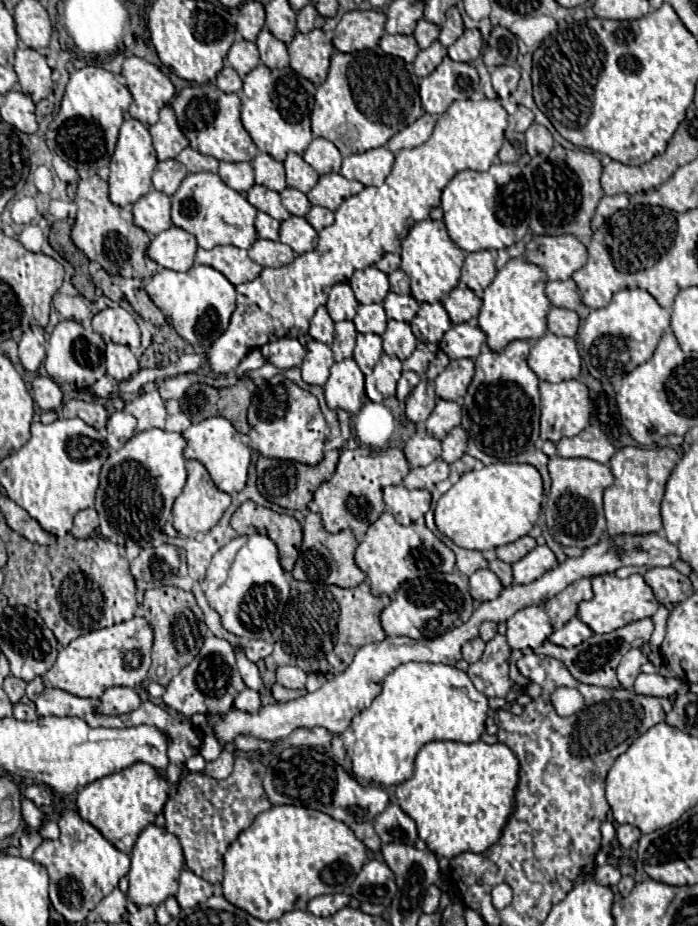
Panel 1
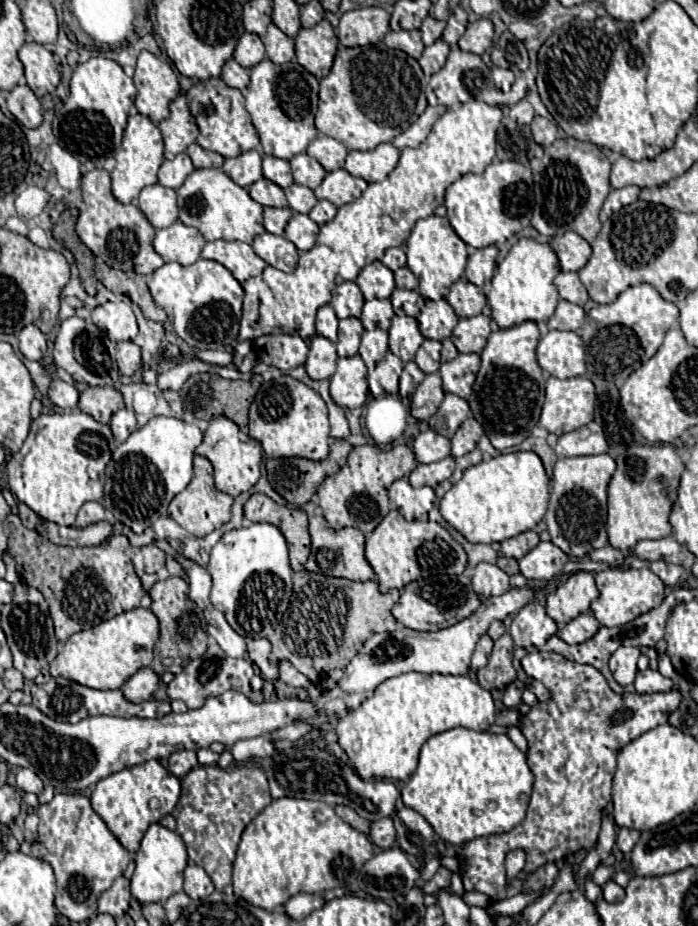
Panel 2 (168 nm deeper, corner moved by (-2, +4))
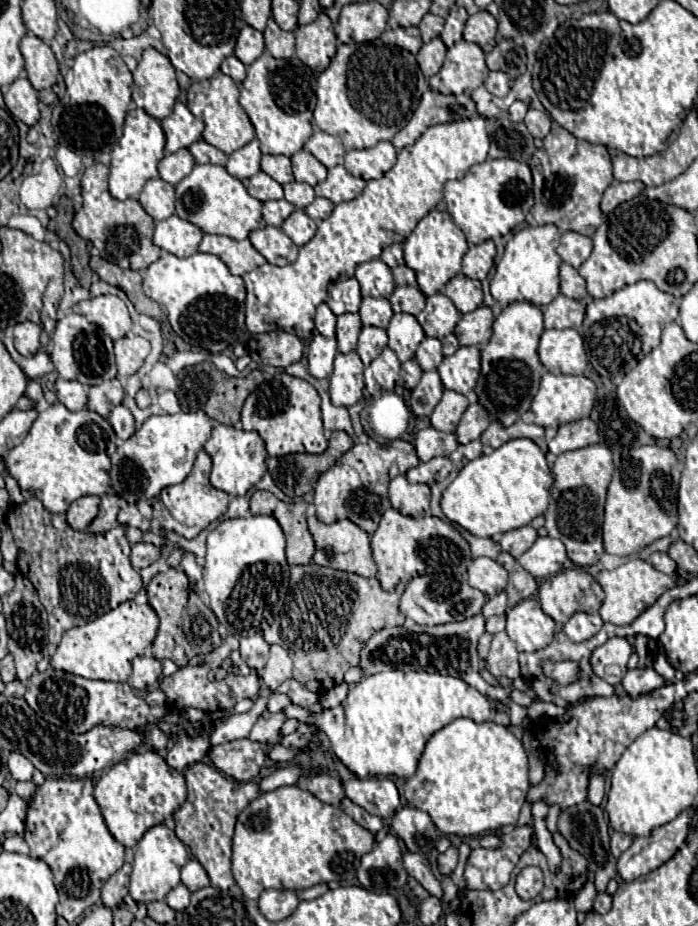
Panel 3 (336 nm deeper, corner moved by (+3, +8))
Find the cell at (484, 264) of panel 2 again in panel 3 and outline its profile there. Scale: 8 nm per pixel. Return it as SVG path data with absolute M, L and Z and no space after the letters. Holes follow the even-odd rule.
M493 240L469 246L467 254L463 256L463 274L473 280L485 280L489 270L493 268L493 258L495 258Z

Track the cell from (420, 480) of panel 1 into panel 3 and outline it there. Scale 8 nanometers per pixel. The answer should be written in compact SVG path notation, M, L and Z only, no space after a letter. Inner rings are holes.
M433 458L429 462L421 462L419 466L411 468L405 476L409 482L425 482L425 484L435 484L443 482L451 472L451 460L449 458Z

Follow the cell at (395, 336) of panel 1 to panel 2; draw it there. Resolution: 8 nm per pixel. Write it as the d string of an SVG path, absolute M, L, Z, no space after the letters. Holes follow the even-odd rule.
M394 316L392 318L392 326L388 330L388 336L390 336L390 340L388 340L390 350L404 364L414 358L416 350L424 342L424 336L418 330L416 318L410 318L410 316Z

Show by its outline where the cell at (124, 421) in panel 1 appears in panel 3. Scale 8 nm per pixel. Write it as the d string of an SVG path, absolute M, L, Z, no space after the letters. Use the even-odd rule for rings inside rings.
M115 406L109 414L109 422L111 426L115 428L115 434L121 438L121 440L129 440L135 432L135 420L133 420L133 414L123 406Z

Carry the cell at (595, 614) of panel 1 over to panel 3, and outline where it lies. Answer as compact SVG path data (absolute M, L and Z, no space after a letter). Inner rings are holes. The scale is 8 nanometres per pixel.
M631 558L625 564L621 564L615 570L603 570L597 576L603 592L605 592L605 602L599 608L599 616L603 622L617 624L617 626L627 626L631 624L643 610L647 610L655 600L669 588L677 584L677 574L661 574L655 570L647 560L641 558Z

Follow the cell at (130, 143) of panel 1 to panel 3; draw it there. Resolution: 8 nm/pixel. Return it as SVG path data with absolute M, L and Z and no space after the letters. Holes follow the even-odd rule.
M135 108L125 118L123 136L111 152L111 172L109 172L109 192L117 200L139 198L141 188L147 180L159 178L157 164L165 156L165 134L157 118L149 116L145 110Z

